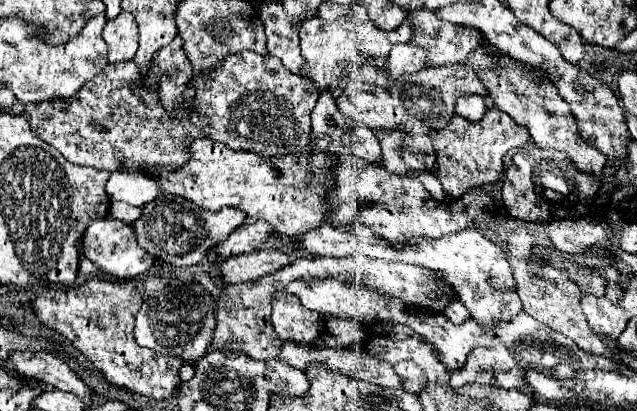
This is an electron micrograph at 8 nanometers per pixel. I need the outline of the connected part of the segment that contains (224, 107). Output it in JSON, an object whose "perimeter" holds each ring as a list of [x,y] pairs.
{"perimeter":[[[240,52],[228,56],[218,68],[210,72],[210,76],[194,78],[196,88],[196,106],[186,116],[184,122],[176,122],[170,114],[156,104],[154,108],[142,108],[138,100],[134,100],[130,92],[130,82],[138,78],[138,70],[130,62],[108,64],[98,76],[88,80],[78,96],[66,104],[66,100],[46,100],[36,104],[26,104],[24,110],[30,118],[32,132],[40,136],[44,142],[54,146],[66,160],[82,166],[92,166],[98,170],[124,170],[124,172],[146,172],[148,166],[168,162],[170,168],[180,168],[189,158],[188,146],[192,138],[202,137],[224,142],[234,150],[250,150],[260,154],[294,154],[300,150],[308,150],[312,124],[310,112],[318,100],[318,90],[314,82],[294,76],[282,68],[282,62],[274,56],[260,56],[256,52]]]}

